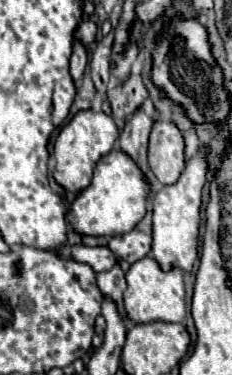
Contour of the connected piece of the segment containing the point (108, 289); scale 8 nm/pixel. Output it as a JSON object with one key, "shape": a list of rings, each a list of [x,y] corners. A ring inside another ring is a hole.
{"shape":[[[115,265],[111,271],[97,273],[97,287],[101,289],[103,297],[111,299],[117,305],[119,315],[127,321],[127,313],[123,309],[123,293],[125,293],[125,273],[121,271],[119,265]]]}

